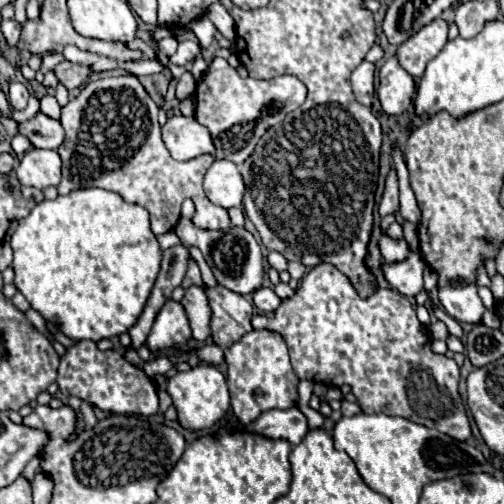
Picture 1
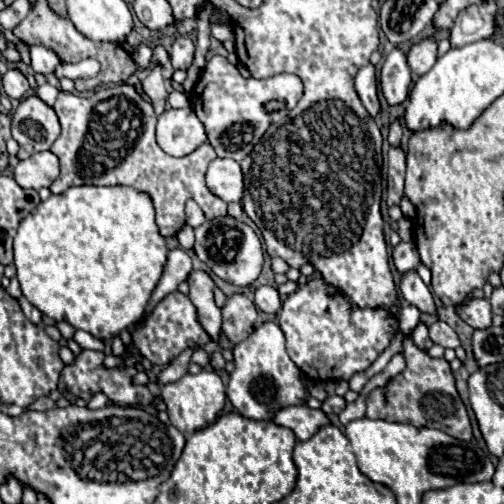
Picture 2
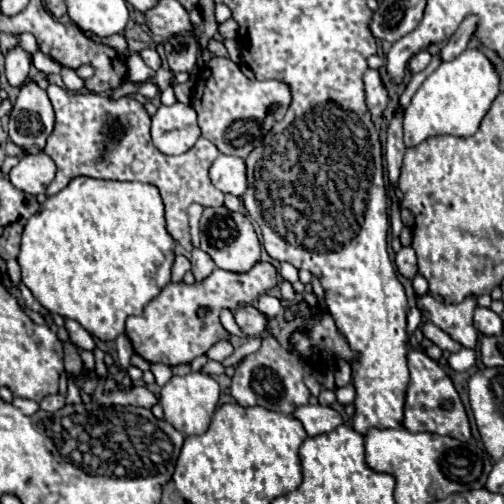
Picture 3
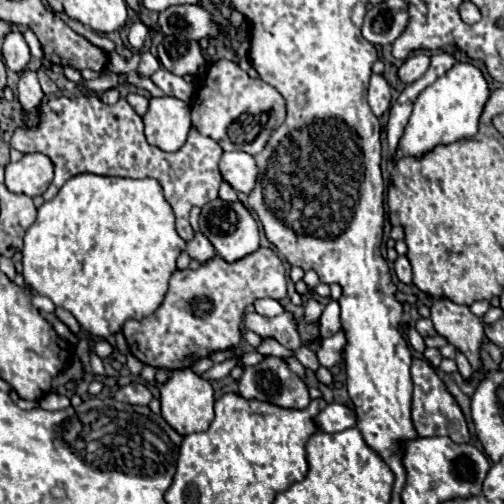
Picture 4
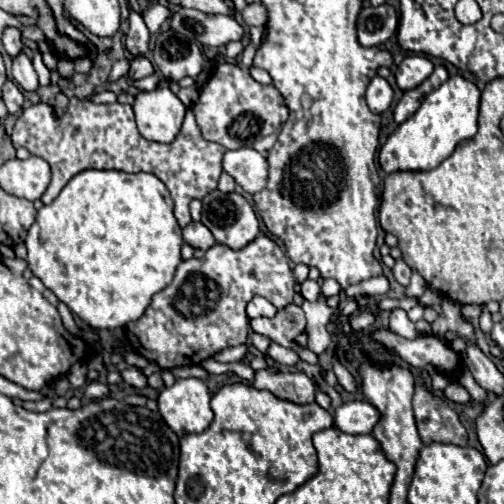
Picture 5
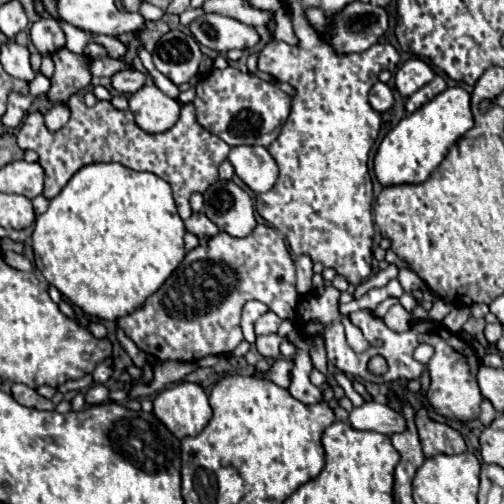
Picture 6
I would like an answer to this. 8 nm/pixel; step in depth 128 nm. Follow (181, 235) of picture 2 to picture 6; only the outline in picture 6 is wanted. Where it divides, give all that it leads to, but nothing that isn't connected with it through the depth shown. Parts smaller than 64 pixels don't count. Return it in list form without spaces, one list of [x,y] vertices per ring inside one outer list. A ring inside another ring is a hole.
[[[194,212],[184,224],[186,224],[186,230],[196,234],[198,238],[212,238],[218,234],[216,224],[212,224],[212,220],[208,220],[208,216],[204,216],[204,212]]]

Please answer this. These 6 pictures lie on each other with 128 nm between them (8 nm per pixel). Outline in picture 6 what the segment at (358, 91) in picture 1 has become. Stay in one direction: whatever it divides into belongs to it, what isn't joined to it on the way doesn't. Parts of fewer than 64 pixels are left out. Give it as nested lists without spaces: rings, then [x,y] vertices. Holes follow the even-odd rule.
[[[376,82],[374,88],[370,90],[370,106],[376,110],[376,112],[386,112],[392,108],[394,104],[394,98],[392,98],[392,90],[384,84],[384,82]]]

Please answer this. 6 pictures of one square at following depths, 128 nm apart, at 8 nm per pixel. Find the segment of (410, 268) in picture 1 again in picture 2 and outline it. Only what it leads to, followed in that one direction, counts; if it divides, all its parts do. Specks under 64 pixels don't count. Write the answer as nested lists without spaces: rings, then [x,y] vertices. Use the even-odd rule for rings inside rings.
[[[408,272],[402,276],[402,282],[400,282],[400,290],[404,294],[404,298],[416,306],[420,312],[424,314],[432,314],[436,316],[436,304],[434,304],[434,298],[428,290],[428,286],[420,280],[420,276],[416,272]]]

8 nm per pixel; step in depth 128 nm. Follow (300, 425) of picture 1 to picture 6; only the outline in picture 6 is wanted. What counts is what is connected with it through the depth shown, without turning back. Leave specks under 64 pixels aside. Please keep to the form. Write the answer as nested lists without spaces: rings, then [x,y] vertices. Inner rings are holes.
[[[366,402],[360,408],[354,408],[350,412],[348,422],[356,430],[374,430],[374,432],[380,432],[386,436],[406,430],[404,416],[396,410],[392,410],[390,406],[378,404],[378,402]]]

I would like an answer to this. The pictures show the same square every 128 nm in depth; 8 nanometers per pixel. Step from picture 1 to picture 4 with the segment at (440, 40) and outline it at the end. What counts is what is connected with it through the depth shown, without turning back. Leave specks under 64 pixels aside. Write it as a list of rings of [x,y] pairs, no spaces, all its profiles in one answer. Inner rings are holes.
[[[426,54],[410,56],[410,58],[406,58],[404,64],[400,66],[398,78],[400,78],[404,84],[412,84],[412,82],[418,80],[420,76],[424,76],[424,72],[428,70],[428,66],[430,66],[430,56],[426,56]]]

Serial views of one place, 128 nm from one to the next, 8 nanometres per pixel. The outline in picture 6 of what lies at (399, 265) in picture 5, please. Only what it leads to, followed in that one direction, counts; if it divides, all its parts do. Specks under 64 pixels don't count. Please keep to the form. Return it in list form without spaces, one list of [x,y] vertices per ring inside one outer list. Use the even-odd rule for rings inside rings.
[[[400,268],[398,280],[400,280],[400,284],[402,284],[402,288],[404,288],[406,292],[414,292],[414,290],[422,290],[422,288],[424,288],[424,282],[418,278],[418,274],[414,274],[414,272],[408,270],[408,268]]]

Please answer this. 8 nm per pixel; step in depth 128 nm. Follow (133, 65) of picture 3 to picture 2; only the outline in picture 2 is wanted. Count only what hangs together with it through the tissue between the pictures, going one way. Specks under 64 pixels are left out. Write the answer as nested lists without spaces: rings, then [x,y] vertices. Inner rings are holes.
[[[140,44],[140,46],[136,46],[132,58],[134,58],[138,70],[146,70],[146,68],[150,66],[150,56],[152,56],[152,48],[150,48],[148,44]]]

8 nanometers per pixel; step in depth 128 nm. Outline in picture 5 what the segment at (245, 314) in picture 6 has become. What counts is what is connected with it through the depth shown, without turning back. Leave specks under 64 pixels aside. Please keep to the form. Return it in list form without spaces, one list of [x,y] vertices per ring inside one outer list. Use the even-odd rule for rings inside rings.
[[[254,296],[250,302],[248,302],[248,308],[246,308],[246,314],[248,318],[258,318],[258,316],[268,316],[272,318],[276,314],[276,308],[262,296]]]

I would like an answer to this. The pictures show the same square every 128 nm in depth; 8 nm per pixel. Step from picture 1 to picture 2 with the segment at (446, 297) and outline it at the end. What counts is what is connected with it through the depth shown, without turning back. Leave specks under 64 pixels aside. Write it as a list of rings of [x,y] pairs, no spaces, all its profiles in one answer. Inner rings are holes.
[[[472,300],[468,306],[456,306],[458,316],[472,328],[490,328],[492,326],[492,308],[488,300]]]

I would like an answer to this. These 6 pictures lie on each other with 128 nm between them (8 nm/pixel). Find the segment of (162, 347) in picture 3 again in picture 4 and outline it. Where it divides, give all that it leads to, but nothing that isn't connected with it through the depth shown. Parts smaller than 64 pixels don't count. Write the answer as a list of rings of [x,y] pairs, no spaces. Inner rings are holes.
[[[264,246],[232,264],[214,256],[196,270],[176,270],[158,310],[142,320],[128,320],[122,334],[142,364],[164,370],[190,368],[196,360],[240,342],[244,312],[256,298],[286,298],[286,268],[274,250]]]

